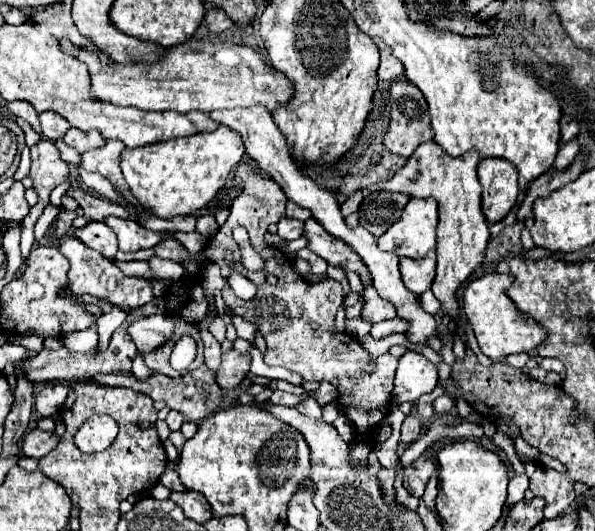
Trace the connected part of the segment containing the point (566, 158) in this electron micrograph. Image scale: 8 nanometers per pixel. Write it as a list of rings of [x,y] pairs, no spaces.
[[[577,140],[567,142],[567,144],[561,144],[553,168],[555,168],[555,170],[567,170],[567,168],[573,164],[573,160],[575,160],[577,154],[579,154],[579,144],[577,144]]]

